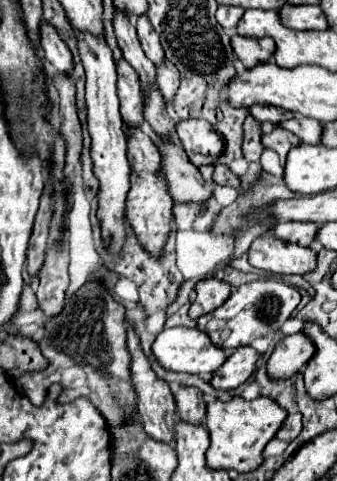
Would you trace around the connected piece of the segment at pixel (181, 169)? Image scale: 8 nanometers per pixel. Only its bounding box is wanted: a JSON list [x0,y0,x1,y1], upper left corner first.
[160,141,214,203]

